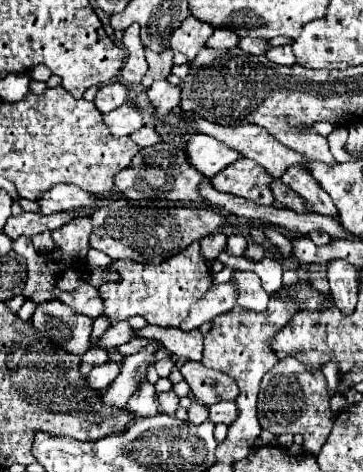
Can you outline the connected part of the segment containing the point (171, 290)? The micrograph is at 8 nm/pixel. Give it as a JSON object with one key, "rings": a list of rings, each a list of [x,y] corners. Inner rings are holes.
{"rings":[[[197,242],[161,264],[139,264],[129,260],[113,262],[107,270],[119,276],[117,282],[103,282],[99,286],[105,308],[103,316],[111,322],[129,320],[131,316],[139,314],[151,324],[179,327],[183,320],[187,320],[191,306],[197,304],[209,290],[209,280],[213,280],[207,260],[201,256]]]}

